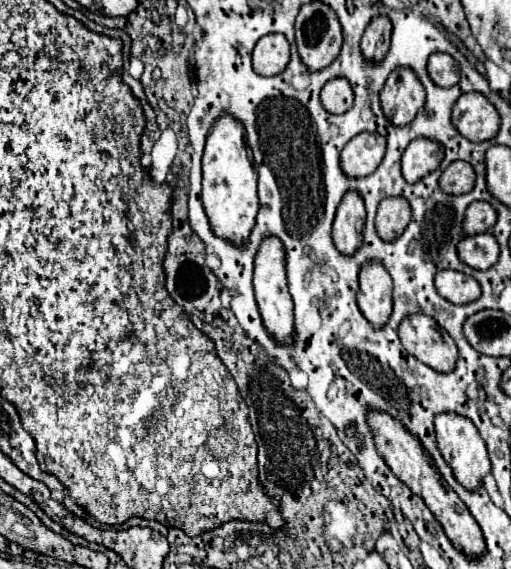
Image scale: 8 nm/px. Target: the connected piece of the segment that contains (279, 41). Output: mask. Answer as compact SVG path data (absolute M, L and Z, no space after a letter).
M283 34L263 36L253 50L253 70L261 76L275 76L289 62L289 42Z

